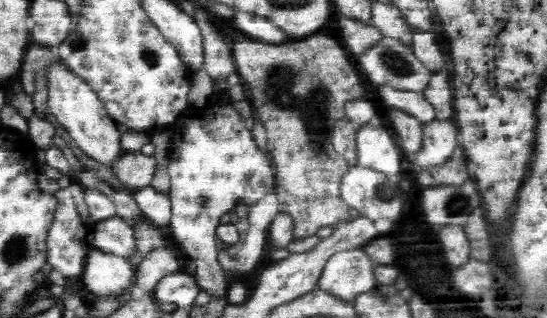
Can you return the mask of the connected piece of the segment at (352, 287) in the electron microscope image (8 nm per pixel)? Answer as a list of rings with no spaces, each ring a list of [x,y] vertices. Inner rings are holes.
[[[361,248],[340,251],[326,262],[317,287],[333,297],[350,302],[376,285],[372,269],[372,261]]]

